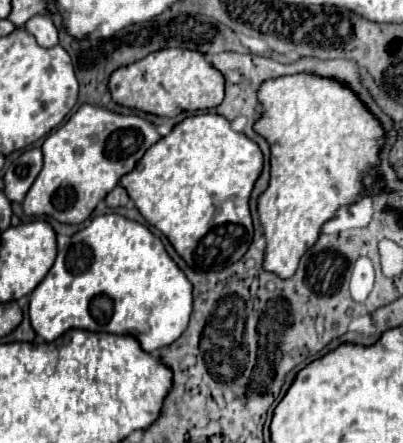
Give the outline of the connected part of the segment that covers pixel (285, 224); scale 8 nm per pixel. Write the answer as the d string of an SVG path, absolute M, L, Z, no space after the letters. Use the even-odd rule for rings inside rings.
M312 74L266 80L258 90L258 100L264 106L264 114L256 122L254 130L268 140L272 152L270 186L258 198L258 214L268 242L264 266L280 278L290 278L304 252L318 240L322 224L328 222L338 208L348 206L362 196L362 176L366 172L372 174L372 168L378 166L382 126L350 88L338 84L336 80Z

